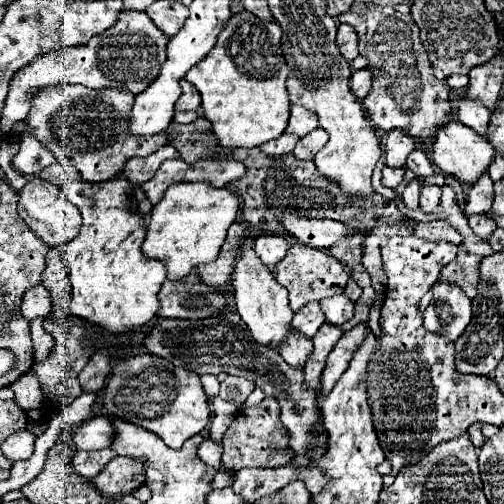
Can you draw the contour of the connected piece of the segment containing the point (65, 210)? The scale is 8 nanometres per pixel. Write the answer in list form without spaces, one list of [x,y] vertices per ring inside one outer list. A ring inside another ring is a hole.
[[[34,175],[34,177],[28,179],[28,183],[24,185],[24,189],[18,195],[20,195],[20,199],[18,199],[18,213],[20,213],[20,217],[28,223],[28,227],[46,245],[50,245],[50,247],[62,245],[62,243],[68,243],[70,239],[74,239],[78,235],[80,221],[82,221],[80,211],[76,209],[76,205],[72,205],[64,197],[64,193],[56,185],[52,185],[52,183],[44,181],[44,179],[40,179],[38,175]]]

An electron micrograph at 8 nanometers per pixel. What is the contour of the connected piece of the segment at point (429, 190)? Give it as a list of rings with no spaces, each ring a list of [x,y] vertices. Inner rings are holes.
[[[422,187],[420,193],[420,209],[424,213],[432,213],[440,205],[440,187]]]

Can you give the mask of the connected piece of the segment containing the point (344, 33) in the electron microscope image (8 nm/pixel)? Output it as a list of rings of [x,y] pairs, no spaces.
[[[340,23],[338,25],[338,35],[336,35],[336,43],[338,43],[338,49],[342,53],[342,57],[346,61],[352,61],[354,57],[358,57],[358,35],[356,31],[346,25],[346,23]]]

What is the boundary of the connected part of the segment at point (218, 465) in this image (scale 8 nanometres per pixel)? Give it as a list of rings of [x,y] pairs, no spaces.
[[[210,437],[204,439],[204,443],[198,447],[198,455],[202,461],[206,461],[210,467],[214,469],[222,469],[222,461],[220,461],[220,455],[222,455],[222,445],[218,441],[212,441]]]

